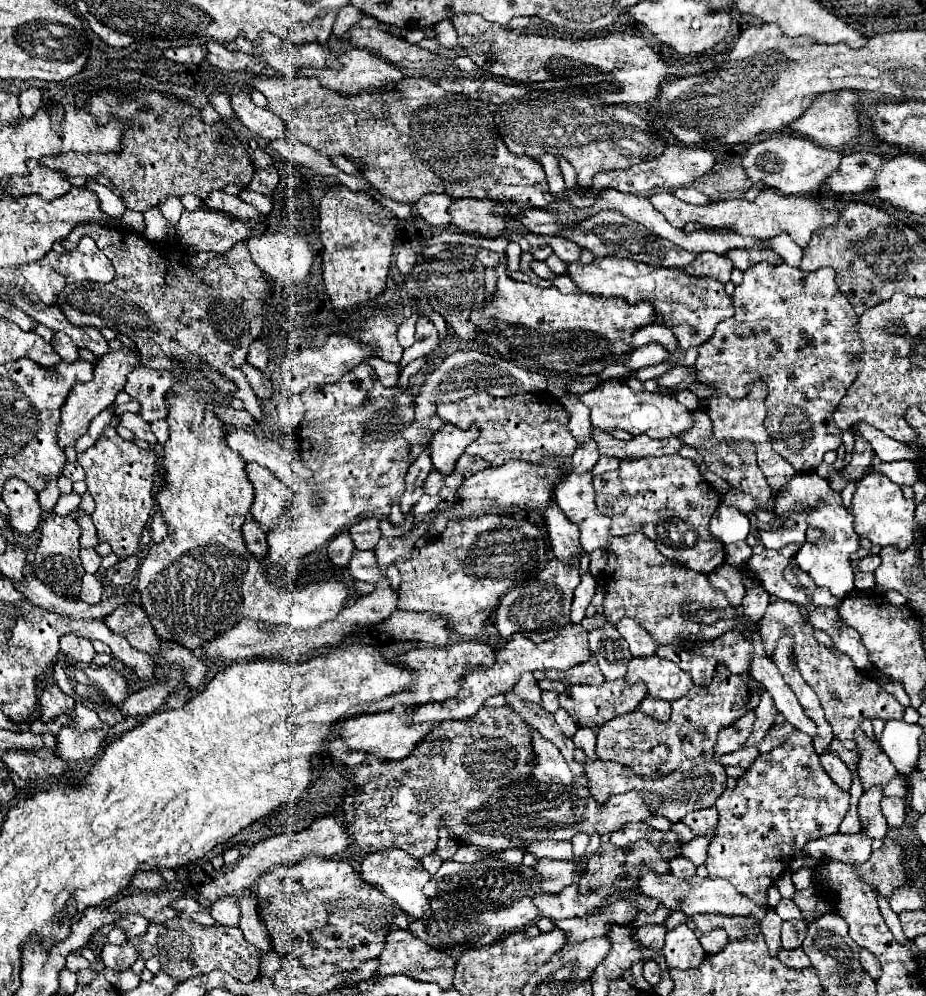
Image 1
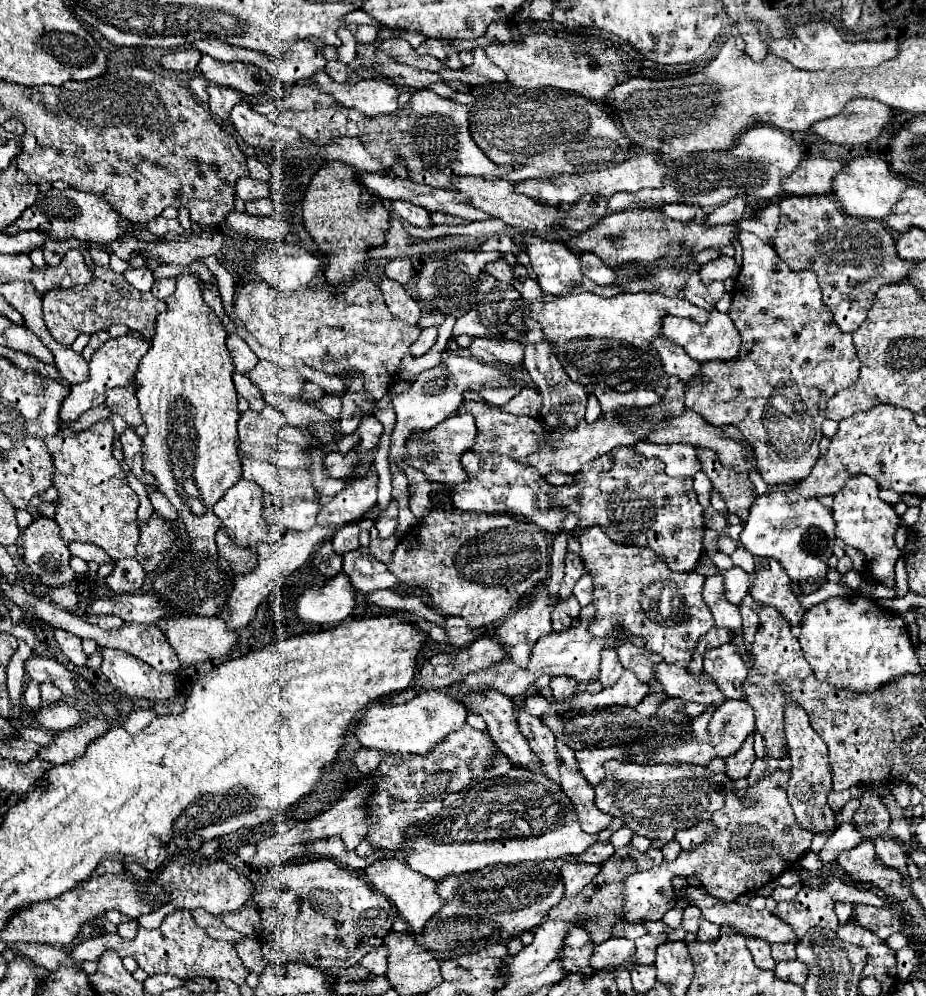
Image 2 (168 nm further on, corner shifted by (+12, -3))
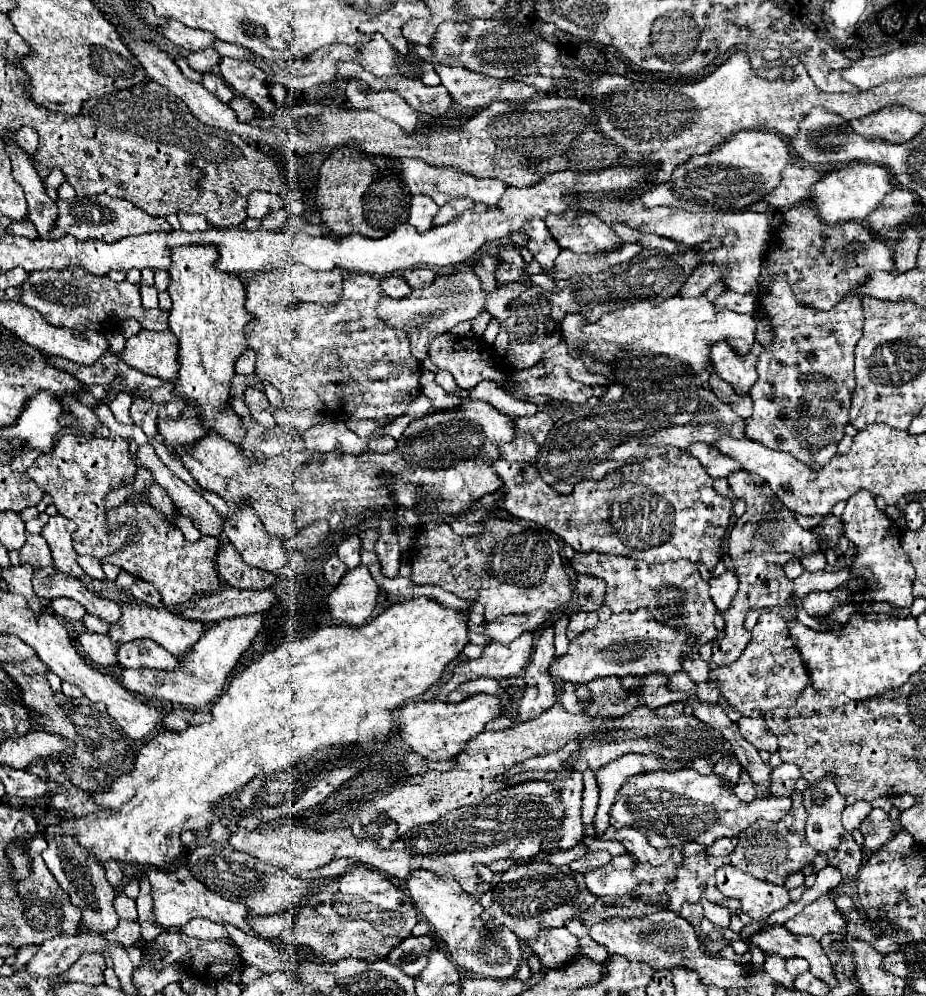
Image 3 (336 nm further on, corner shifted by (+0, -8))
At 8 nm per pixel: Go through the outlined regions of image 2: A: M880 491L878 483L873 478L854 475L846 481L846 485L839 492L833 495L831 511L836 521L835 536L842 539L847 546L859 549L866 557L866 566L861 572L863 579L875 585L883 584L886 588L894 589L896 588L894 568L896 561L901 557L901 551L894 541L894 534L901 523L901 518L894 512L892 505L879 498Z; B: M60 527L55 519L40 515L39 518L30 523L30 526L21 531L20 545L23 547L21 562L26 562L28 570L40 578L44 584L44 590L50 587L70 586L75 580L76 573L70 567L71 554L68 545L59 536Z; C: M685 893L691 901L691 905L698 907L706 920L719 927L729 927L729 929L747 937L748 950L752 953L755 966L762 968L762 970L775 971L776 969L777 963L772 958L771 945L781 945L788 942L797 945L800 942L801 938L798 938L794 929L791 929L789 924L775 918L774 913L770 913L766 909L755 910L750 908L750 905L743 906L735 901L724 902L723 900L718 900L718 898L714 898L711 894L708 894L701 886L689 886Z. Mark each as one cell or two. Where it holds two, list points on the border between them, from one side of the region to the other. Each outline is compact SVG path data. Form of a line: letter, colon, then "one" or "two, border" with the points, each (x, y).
A: one
B: one
C: two, border (747, 937), (759, 937), (771, 944)

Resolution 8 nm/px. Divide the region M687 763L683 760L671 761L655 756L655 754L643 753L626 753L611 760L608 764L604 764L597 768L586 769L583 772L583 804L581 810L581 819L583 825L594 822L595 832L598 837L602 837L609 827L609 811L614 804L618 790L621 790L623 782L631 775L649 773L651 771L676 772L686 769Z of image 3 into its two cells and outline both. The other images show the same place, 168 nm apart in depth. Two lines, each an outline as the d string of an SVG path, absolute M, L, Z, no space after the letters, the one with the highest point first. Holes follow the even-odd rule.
M626 753L597 768L595 778L599 785L599 803L593 819L597 836L602 837L607 831L609 811L627 778L651 771L681 771L686 766L683 760L671 761L655 754Z
M586 769L583 772L583 804L581 819L583 825L593 822L599 803L599 785L595 778L595 770Z

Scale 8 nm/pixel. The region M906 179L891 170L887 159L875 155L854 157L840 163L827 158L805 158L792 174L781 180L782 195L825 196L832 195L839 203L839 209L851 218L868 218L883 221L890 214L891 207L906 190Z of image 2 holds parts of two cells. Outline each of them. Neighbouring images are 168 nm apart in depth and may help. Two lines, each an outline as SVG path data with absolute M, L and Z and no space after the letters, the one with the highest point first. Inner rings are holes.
M875 155L854 157L843 163L843 167L831 179L831 195L839 203L839 209L851 218L868 218L883 221L890 214L891 207L906 190L906 179L891 170L887 159Z
M805 158L792 174L781 180L782 195L825 196L831 195L831 179L843 167L839 160Z

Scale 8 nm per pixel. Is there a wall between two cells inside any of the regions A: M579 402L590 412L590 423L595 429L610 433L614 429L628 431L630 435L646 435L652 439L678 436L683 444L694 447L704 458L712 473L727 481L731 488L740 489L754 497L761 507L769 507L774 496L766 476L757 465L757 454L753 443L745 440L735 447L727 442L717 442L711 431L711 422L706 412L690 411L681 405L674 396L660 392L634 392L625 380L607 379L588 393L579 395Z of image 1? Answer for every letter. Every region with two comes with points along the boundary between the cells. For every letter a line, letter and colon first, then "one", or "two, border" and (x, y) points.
A: two, border (692, 411), (692, 424), (676, 435)

